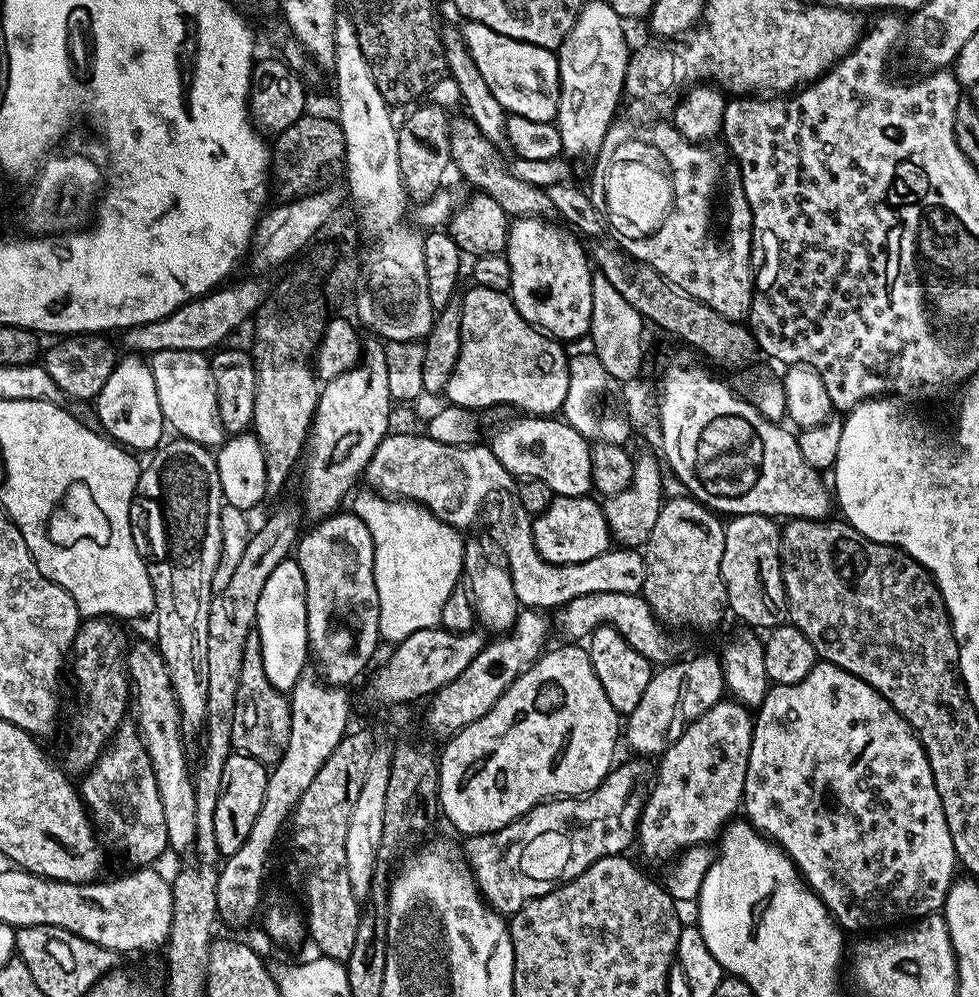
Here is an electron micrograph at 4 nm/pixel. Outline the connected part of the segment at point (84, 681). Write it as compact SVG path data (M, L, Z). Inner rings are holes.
M94 616L81 623L72 640L70 668L72 664L76 688L80 691L80 709L68 732L68 745L64 748L64 760L62 759L62 767L69 774L91 772L112 737L125 723L124 711L127 708L129 711L130 708L130 681L126 667L124 632L119 626L121 627L115 619Z

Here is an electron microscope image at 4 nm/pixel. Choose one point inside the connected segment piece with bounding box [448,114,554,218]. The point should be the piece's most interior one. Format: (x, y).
(473, 155)

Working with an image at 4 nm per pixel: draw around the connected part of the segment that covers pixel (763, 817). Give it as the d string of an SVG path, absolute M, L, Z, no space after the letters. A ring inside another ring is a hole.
M817 662L810 674L802 678L802 682L772 684L769 687L766 698L754 716L742 812L761 836L768 837L791 858L804 877L805 884L827 906L828 913L835 918L837 924L849 933L860 932L863 928L880 930L885 926L896 926L901 922L911 922L921 916L939 913L944 907L953 880L958 876L958 861L954 854L954 842L950 842L950 830L946 830L942 798L938 798L938 786L934 786L934 774L930 770L928 755L924 753L916 731L906 723L902 714L898 714L898 710L894 710L894 706L890 706L890 702L886 702L886 698L882 698L882 694L878 694L878 690L874 690L874 686L833 664Z

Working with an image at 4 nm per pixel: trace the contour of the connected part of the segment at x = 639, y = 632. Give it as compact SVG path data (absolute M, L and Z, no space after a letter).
M635 592L582 594L554 612L555 631L557 628L564 635L563 639L568 642L587 641L592 632L602 626L618 630L622 638L626 638L626 642L630 642L630 646L634 646L634 650L638 650L638 654L642 654L642 658L646 658L653 666L667 666L685 655L684 644L676 637L679 635L661 624L654 610L644 601L643 595Z

